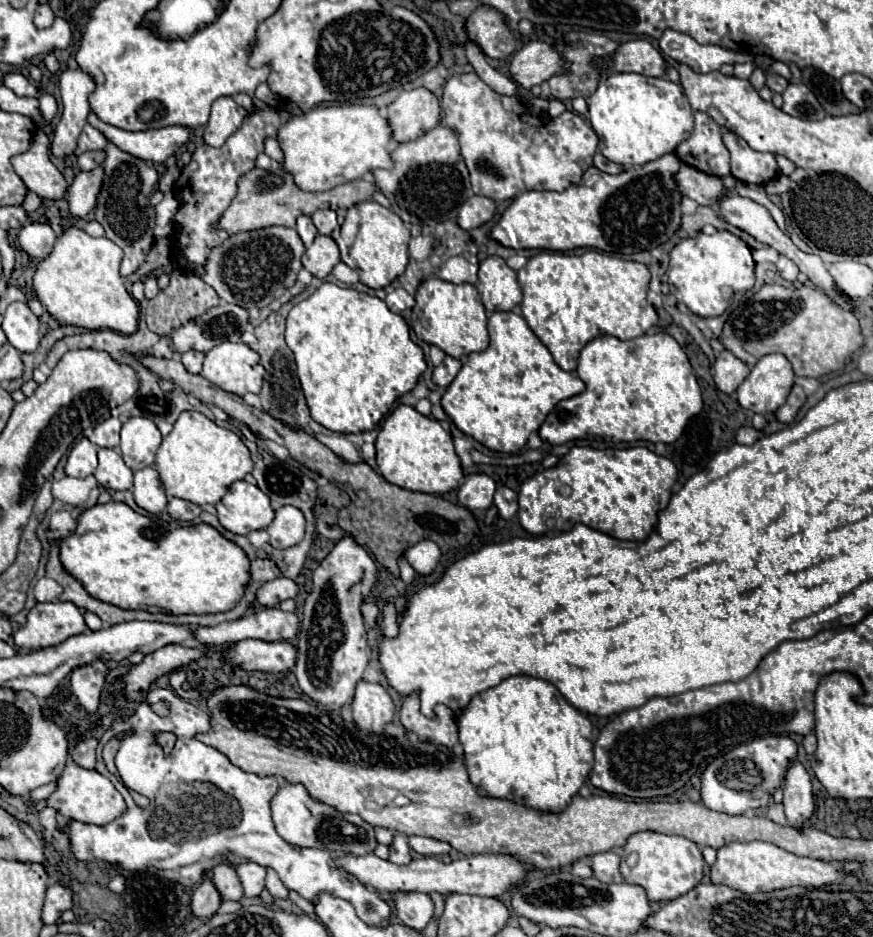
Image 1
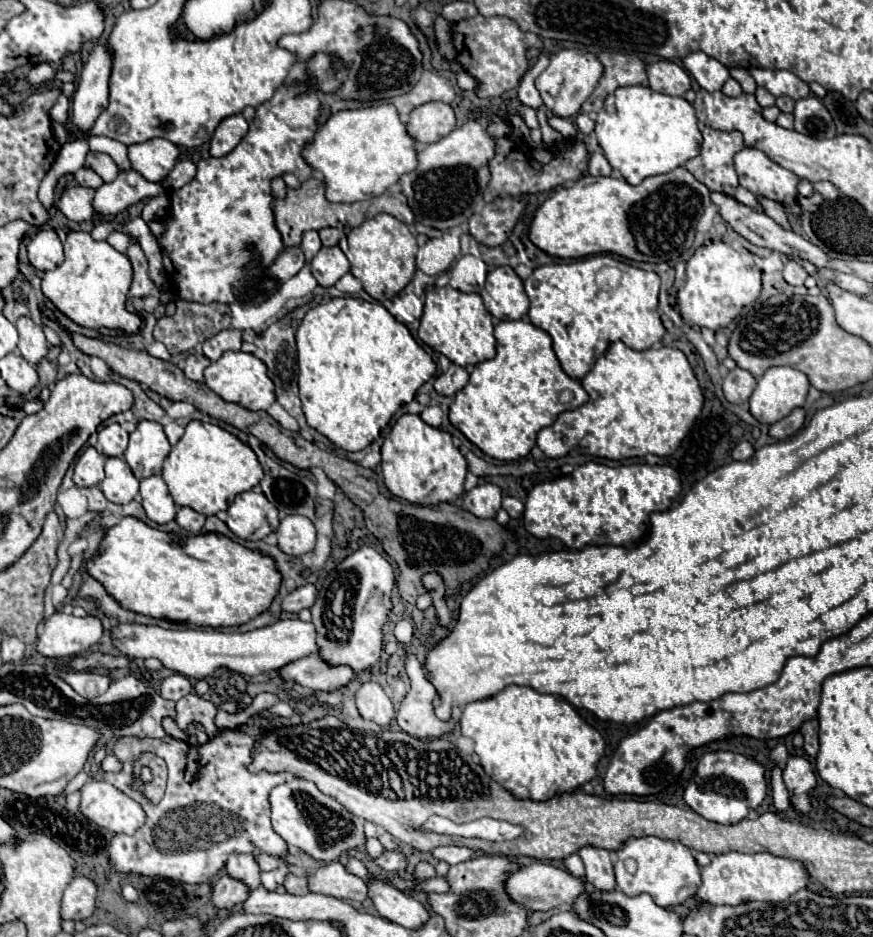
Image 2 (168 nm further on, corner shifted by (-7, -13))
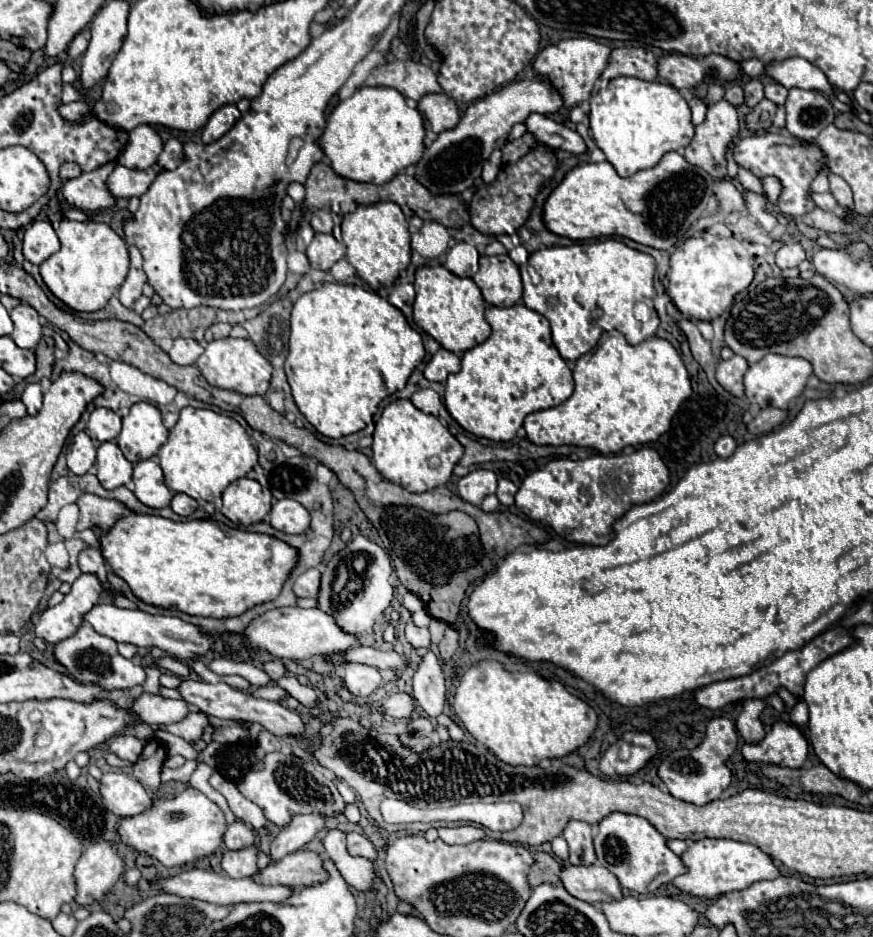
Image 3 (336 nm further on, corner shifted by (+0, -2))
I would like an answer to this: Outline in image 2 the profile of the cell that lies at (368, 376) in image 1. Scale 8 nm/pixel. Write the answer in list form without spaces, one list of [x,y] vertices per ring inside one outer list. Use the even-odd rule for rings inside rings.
[[[331,298],[331,302],[327,304],[319,304],[315,308],[311,308],[305,318],[301,320],[299,328],[297,328],[297,360],[299,360],[299,398],[301,398],[301,406],[307,418],[307,424],[311,428],[315,428],[319,434],[323,434],[325,438],[329,438],[335,446],[343,448],[343,450],[363,450],[367,448],[373,440],[377,440],[381,436],[381,432],[387,428],[391,416],[403,406],[409,404],[415,398],[415,392],[419,390],[419,386],[423,386],[433,374],[435,374],[435,362],[433,358],[415,342],[415,338],[411,336],[411,332],[407,330],[405,324],[397,322],[385,306],[381,304],[371,304],[367,300],[361,298]]]

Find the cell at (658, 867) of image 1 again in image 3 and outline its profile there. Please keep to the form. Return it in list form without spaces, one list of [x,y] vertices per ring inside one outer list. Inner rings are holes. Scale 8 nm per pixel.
[[[612,813],[598,823],[598,833],[594,835],[594,847],[598,863],[614,873],[620,885],[636,893],[656,893],[662,885],[668,885],[674,877],[684,875],[688,867],[682,859],[668,847],[668,839],[658,833],[646,819],[626,813]]]

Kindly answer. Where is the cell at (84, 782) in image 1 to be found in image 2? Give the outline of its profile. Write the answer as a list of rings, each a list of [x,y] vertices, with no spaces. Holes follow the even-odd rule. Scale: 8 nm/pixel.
[[[89,780],[81,788],[81,812],[109,832],[133,834],[145,822],[139,802],[105,780]]]

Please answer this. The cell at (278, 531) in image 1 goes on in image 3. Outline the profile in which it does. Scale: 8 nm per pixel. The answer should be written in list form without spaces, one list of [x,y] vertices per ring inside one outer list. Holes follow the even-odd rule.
[[[280,499],[272,505],[270,525],[278,531],[300,535],[310,527],[310,513],[294,499]]]

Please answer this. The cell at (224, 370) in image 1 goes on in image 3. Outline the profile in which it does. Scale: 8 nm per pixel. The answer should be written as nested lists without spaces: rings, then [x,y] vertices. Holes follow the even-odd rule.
[[[218,339],[206,345],[204,353],[196,361],[200,373],[208,383],[220,389],[230,389],[242,395],[266,395],[272,375],[272,365],[258,353],[256,345],[250,339]]]

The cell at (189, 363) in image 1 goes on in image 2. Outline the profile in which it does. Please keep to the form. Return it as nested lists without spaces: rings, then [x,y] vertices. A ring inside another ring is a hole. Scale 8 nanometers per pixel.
[[[189,354],[189,356],[185,358],[185,368],[183,368],[183,372],[185,372],[185,376],[187,376],[189,380],[203,382],[203,370],[205,370],[209,364],[211,364],[211,360],[205,358],[203,354]]]

